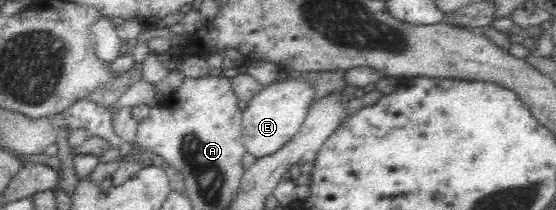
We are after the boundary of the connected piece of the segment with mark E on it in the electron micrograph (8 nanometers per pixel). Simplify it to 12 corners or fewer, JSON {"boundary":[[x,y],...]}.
{"boundary":[[303,79],[263,86],[244,110],[256,158],[300,129],[314,97]]}

